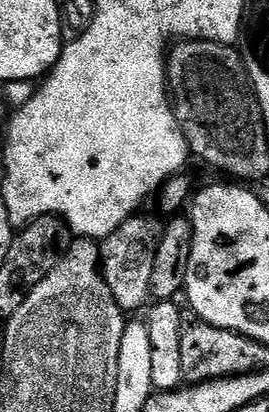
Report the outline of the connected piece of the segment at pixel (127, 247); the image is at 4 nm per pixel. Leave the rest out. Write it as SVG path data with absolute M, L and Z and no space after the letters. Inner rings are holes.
M130 217L112 235L108 235L101 242L102 251L102 278L108 283L116 303L124 311L138 309L151 300L152 271L156 267L156 247L162 238L163 222L154 217ZM147 300L147 301L146 301ZM146 301L146 302L145 302Z

